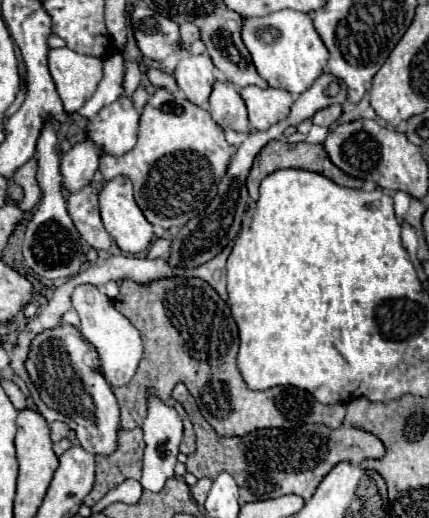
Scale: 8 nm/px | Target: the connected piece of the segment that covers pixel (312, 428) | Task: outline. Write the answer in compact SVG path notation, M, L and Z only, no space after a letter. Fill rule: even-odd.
M177 384L171 394L189 414L193 422L193 430L197 436L197 450L189 454L185 466L197 478L215 478L219 472L229 472L239 482L239 502L255 502L279 498L285 494L297 494L303 500L309 500L319 486L319 482L329 474L329 470L347 460L351 464L359 464L365 458L381 458L385 454L383 442L367 430L355 428L351 424L343 424L339 428L325 428L323 424L303 424L293 430L283 428L263 428L255 430L247 436L223 438L219 436L211 424L201 416L195 400L191 398L185 384Z

